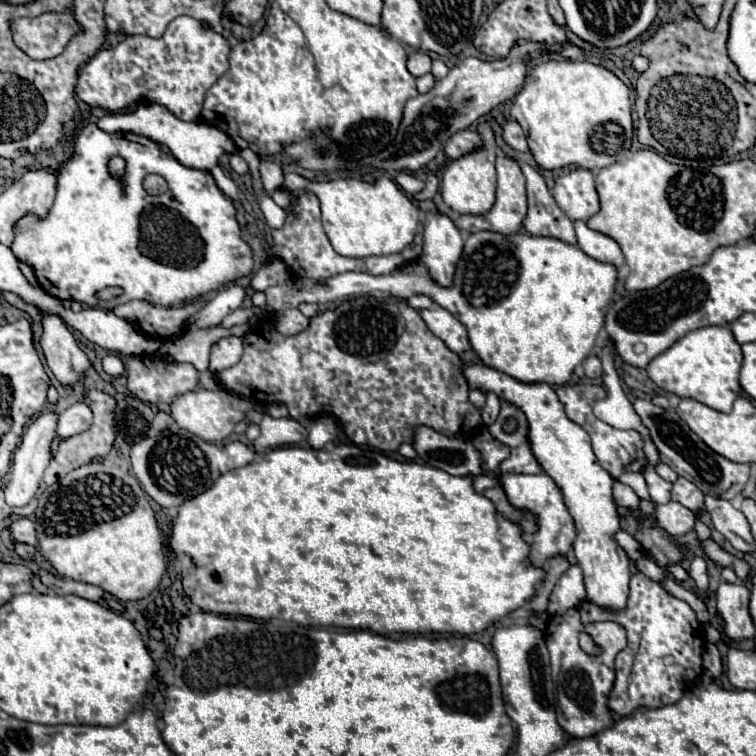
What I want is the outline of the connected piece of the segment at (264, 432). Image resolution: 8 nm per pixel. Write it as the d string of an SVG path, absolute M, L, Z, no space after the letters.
M264 415L260 423L260 437L254 441L254 449L256 453L264 453L274 447L298 445L306 441L306 435L308 431L292 417L272 419L270 415Z

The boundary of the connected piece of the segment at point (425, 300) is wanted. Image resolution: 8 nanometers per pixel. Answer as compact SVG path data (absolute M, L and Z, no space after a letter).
M414 295L414 297L406 299L406 303L414 309L434 309L436 307L436 303L430 301L430 297L426 297L426 295Z

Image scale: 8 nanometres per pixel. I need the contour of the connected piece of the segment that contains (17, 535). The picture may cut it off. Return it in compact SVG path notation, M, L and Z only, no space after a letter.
M18 517L10 523L10 531L14 541L22 541L28 545L36 545L36 531L34 531L34 523L26 517Z

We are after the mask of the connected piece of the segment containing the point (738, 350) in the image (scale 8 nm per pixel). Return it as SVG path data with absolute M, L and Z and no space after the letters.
M726 325L690 331L668 351L652 359L646 369L650 379L666 393L696 399L720 413L730 413L732 403L742 393L742 385L738 381L738 369L742 369L742 347L734 341L734 333L730 333L730 327Z

